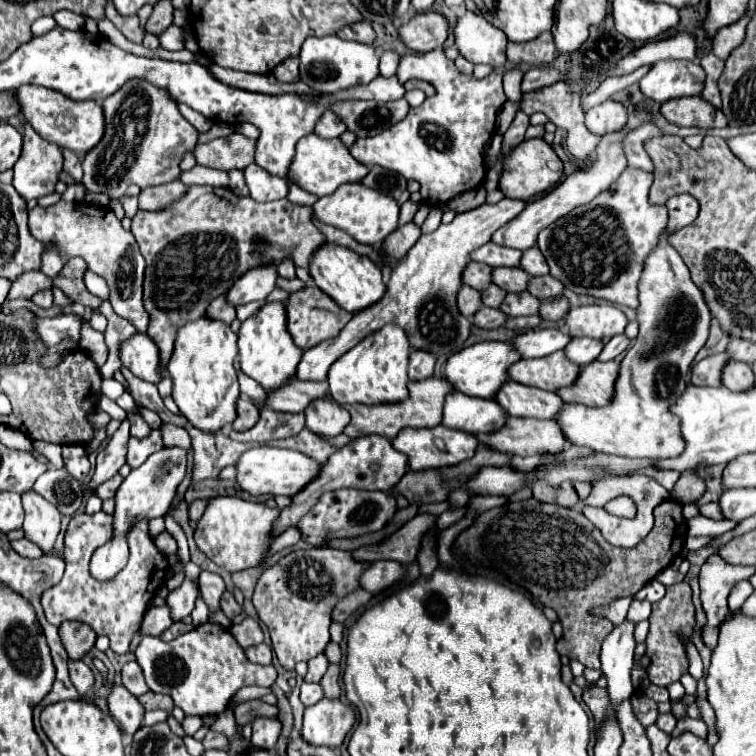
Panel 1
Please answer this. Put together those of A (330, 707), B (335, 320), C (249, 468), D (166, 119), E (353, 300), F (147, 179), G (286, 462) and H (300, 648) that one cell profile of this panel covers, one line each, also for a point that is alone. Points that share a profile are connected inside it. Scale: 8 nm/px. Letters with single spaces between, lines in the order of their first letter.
A
B
C G
D F
E
H

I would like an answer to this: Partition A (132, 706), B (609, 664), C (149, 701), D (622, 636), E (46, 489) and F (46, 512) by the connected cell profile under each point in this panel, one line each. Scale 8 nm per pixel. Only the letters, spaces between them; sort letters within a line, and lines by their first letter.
A
B D
C
E
F

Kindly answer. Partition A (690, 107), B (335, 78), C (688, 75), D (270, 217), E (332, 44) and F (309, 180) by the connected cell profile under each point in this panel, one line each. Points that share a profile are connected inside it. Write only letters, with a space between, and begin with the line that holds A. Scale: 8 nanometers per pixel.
A
B E
C
D
F

